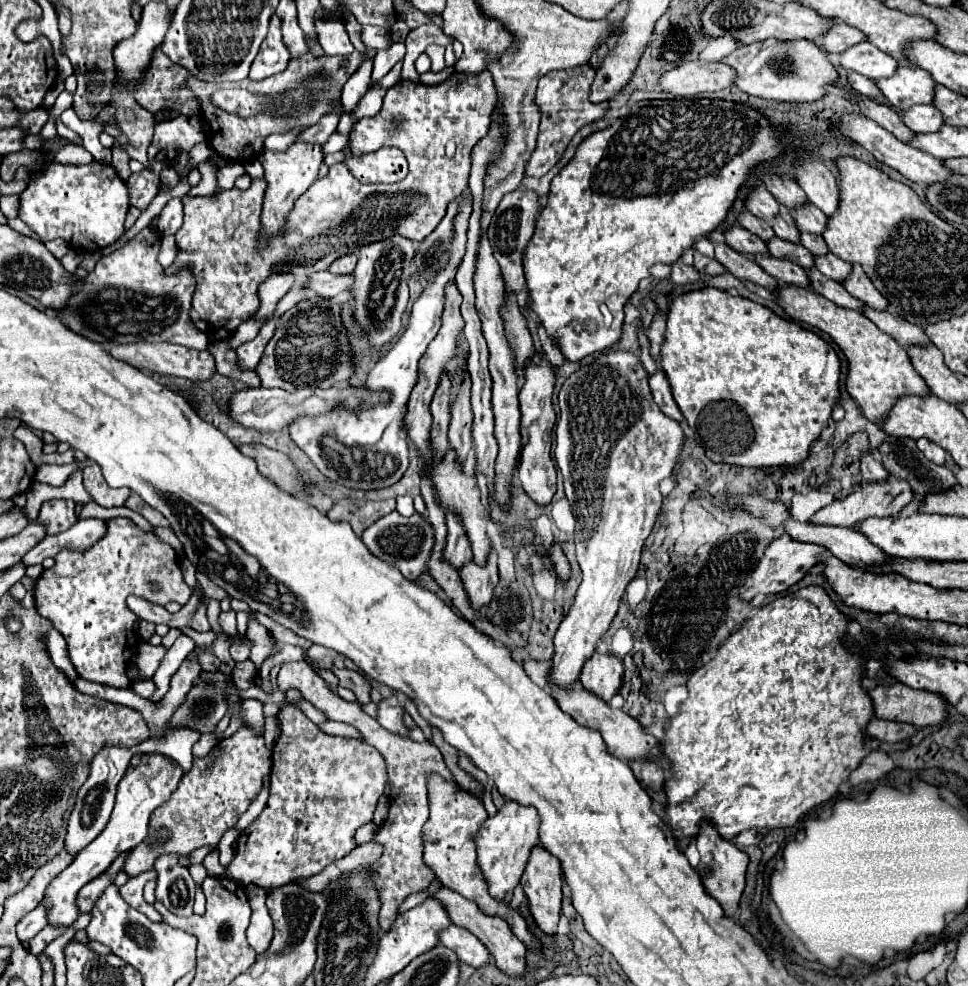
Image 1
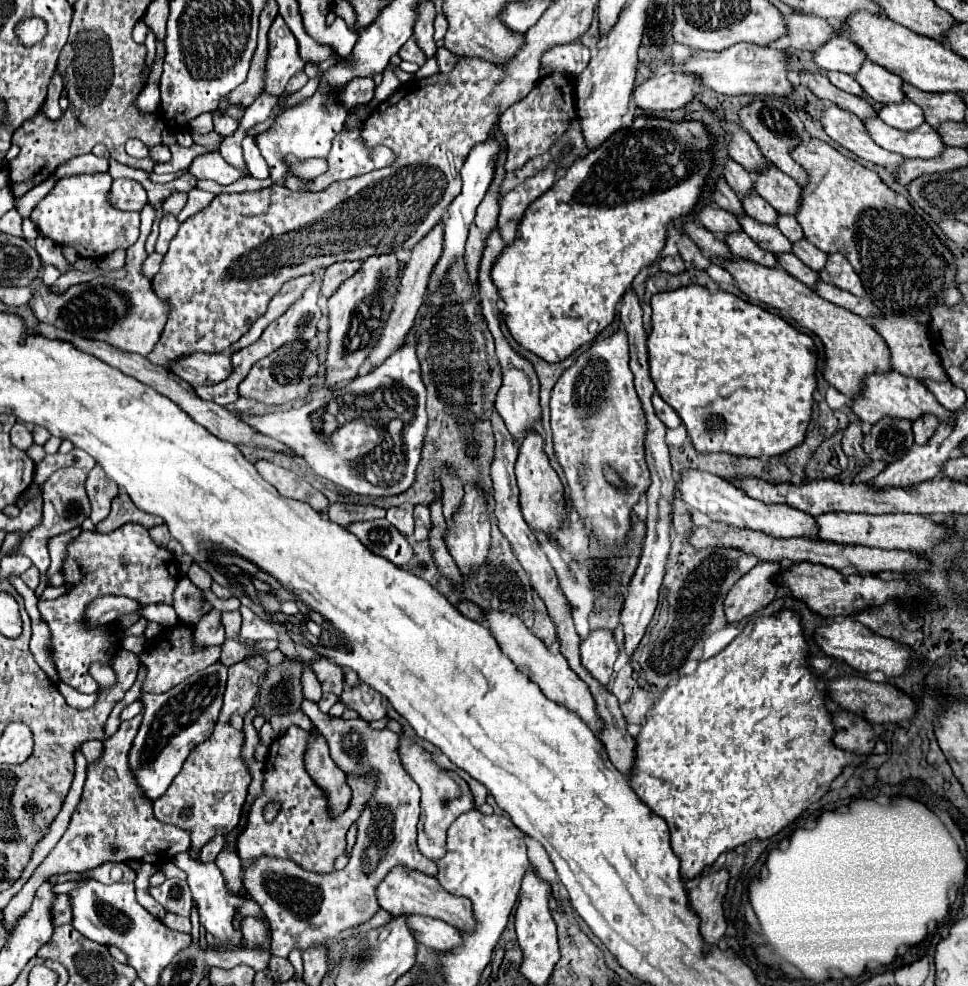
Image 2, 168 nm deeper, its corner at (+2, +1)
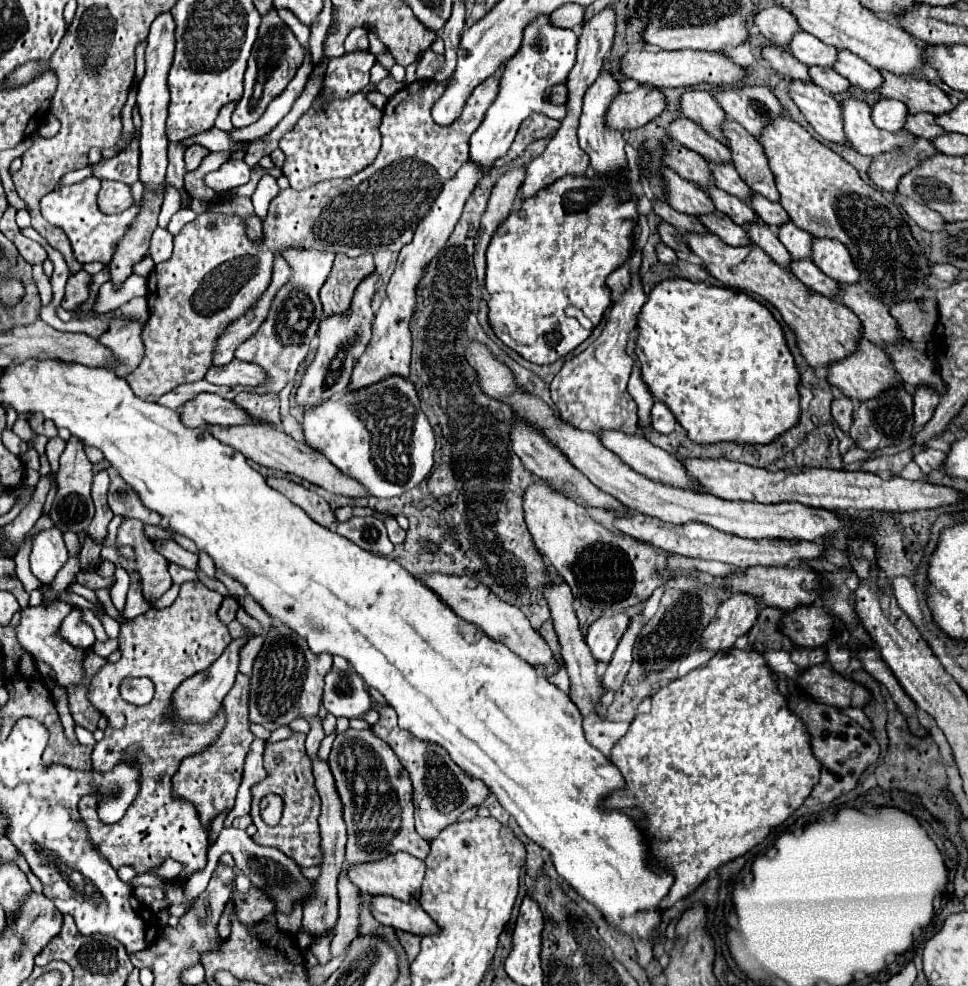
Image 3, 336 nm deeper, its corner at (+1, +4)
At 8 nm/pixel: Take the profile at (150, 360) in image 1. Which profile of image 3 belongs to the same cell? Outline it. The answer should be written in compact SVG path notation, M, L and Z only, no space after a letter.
M232 359L224 367L210 367L206 373L206 381L214 385L242 385L242 387L258 387L268 379L266 371L256 363L246 363Z

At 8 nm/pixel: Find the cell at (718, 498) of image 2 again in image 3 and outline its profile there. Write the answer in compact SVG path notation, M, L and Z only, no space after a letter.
M600 431L598 433L598 439L600 443L610 449L614 455L618 455L626 465L630 465L632 469L636 469L638 473L642 473L644 477L652 479L652 481L658 481L658 483L666 483L666 485L674 485L674 487L682 487L686 491L696 491L696 483L694 479L684 471L682 463L672 457L670 453L666 453L664 449L660 447L654 447L650 441L646 441L642 435L626 435L622 431Z

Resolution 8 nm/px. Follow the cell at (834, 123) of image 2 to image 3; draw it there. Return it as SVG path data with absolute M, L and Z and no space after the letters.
M794 79L788 85L788 93L818 135L822 135L826 141L832 143L846 143L842 131L840 103L830 93L824 93L814 83Z

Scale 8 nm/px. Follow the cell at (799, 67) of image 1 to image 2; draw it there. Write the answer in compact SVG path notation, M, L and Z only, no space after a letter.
M735 44L721 52L695 52L681 70L699 76L701 84L713 88L719 94L727 94L727 96L761 94L761 96L787 98L795 92L789 80L789 72L791 72L789 64L791 64L791 56L785 50L775 50L771 46L759 46L759 44Z

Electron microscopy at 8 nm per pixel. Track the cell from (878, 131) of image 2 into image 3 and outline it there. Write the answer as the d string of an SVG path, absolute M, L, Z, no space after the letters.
M858 99L842 101L842 121L846 129L846 143L860 155L874 157L914 141L914 135L906 129L898 133L886 133L884 129L878 129L870 119L870 107Z

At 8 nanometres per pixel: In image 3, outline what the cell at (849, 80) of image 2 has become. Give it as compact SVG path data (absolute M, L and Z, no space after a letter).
M812 65L812 67L808 67L808 73L810 73L810 81L814 85L818 85L830 93L844 93L850 87L850 83L842 75L838 75L834 69Z

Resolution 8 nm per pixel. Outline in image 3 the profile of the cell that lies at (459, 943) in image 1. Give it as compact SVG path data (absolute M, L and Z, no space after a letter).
M372 895L370 897L370 913L382 925L390 925L394 929L402 929L414 935L432 935L438 933L434 921L426 915L426 911L416 903L404 903L390 895Z

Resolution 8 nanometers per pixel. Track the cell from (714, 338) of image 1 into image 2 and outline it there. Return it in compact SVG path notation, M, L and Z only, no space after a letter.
M683 286L677 290L669 290L669 292L661 292L655 294L651 298L651 308L653 308L653 328L649 334L649 366L651 366L651 376L655 382L657 392L661 394L661 398L679 414L679 418L683 420L693 446L697 452L727 452L733 456L749 456L749 458L771 458L771 456L779 456L789 452L795 446L801 446L805 440L805 432L807 426L811 422L811 412L813 412L813 404L815 404L815 390L817 390L817 378L815 378L815 370L817 370L817 346L813 342L811 336L795 330L791 324L787 324L781 316L771 314L767 310L763 310L757 304L745 302L733 294L727 292L709 292L705 286Z

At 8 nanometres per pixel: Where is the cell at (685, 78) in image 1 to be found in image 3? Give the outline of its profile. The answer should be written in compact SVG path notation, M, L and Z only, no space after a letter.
M636 87L632 93L618 93L606 111L606 127L614 131L632 131L662 113L666 99L658 89Z

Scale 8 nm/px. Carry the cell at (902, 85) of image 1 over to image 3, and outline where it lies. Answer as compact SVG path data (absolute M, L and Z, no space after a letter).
M838 51L838 61L834 61L832 67L836 73L846 77L850 85L864 91L876 91L882 85L880 71L850 51Z

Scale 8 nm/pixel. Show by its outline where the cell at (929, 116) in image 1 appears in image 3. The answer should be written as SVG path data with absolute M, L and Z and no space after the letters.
M880 99L872 105L872 121L878 129L884 131L898 131L906 123L908 109L902 105L902 101L894 99Z

